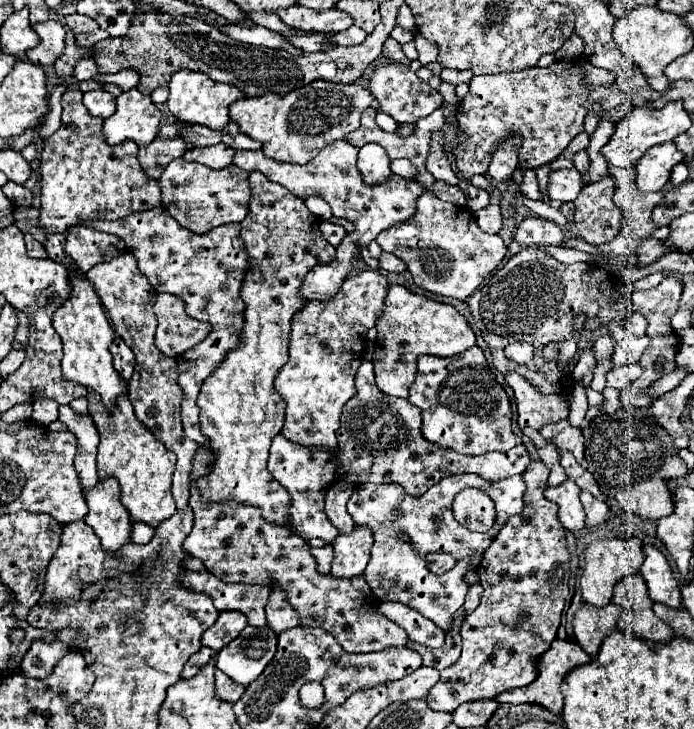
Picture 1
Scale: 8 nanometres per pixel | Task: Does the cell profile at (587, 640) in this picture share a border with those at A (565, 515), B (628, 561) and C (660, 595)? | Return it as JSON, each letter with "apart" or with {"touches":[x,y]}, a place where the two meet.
{"A":"apart","B":{"touches":[596,606]},"C":"apart"}

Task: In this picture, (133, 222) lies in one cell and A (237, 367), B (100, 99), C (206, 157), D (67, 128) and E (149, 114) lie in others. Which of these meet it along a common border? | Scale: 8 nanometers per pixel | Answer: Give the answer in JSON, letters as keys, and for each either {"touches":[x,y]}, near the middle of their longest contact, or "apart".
{"A":{"touches":[238,336]},"B":"apart","C":"apart","D":{"touches":[124,216]},"E":"apart"}

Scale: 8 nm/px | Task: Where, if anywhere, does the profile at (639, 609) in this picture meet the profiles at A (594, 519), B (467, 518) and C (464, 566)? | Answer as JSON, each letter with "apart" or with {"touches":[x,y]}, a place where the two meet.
{"A":"apart","B":"apart","C":"apart"}

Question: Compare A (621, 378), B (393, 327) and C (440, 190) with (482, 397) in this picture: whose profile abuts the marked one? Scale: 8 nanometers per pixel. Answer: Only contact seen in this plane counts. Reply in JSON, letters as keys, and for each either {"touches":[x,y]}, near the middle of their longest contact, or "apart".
{"A":"apart","B":{"touches":[437,356]},"C":"apart"}

